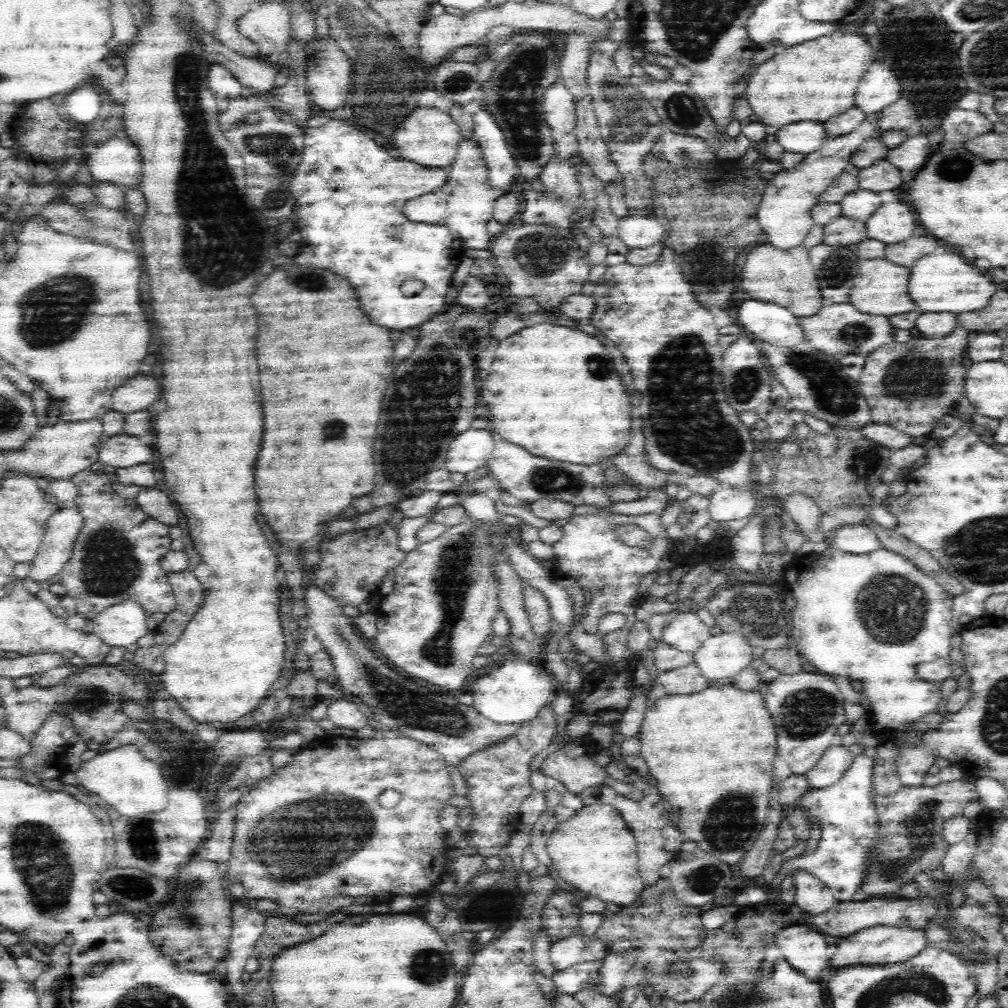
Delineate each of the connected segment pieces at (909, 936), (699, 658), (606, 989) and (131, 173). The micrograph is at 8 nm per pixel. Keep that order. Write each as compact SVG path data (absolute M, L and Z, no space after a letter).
M874 926L873 928L860 930L858 934L852 934L850 938L842 940L836 946L834 958L830 960L830 964L832 964L834 973L850 965L896 964L896 962L906 962L906 960L914 958L926 946L927 938L922 929L908 928L906 926Z
M721 632L710 638L694 655L694 663L706 681L733 678L752 660L752 645L740 632Z
M630 950L628 954L610 954L603 960L603 966L600 968L600 984L598 992L611 996L619 990L626 977L626 972L634 967L640 959L640 950Z
M112 138L93 146L84 160L94 180L111 182L122 190L139 188L142 158L130 140Z

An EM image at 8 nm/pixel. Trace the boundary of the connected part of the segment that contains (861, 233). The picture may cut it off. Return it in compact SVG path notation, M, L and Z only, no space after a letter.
M842 216L823 226L824 244L855 247L865 238L866 227L862 221L854 221Z

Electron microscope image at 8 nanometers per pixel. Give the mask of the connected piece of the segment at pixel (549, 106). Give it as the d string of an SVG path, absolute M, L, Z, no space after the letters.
M558 80L544 91L542 97L543 116L551 130L560 134L575 132L576 116L574 116L574 102L565 84Z

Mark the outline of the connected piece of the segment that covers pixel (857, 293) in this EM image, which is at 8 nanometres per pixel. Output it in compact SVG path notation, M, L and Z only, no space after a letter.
M882 258L861 260L858 264L858 276L854 278L854 288L850 292L850 304L864 314L876 314L876 316L896 316L912 312L916 310L916 306L908 296L908 280L910 280L910 270L904 266L896 266Z

